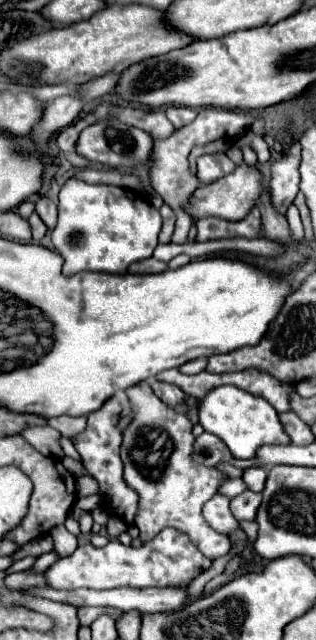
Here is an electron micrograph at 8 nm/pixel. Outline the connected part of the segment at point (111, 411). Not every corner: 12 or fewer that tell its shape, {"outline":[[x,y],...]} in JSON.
{"outline":[[116,398],[72,436],[112,512],[132,524],[138,496],[122,480]]}

